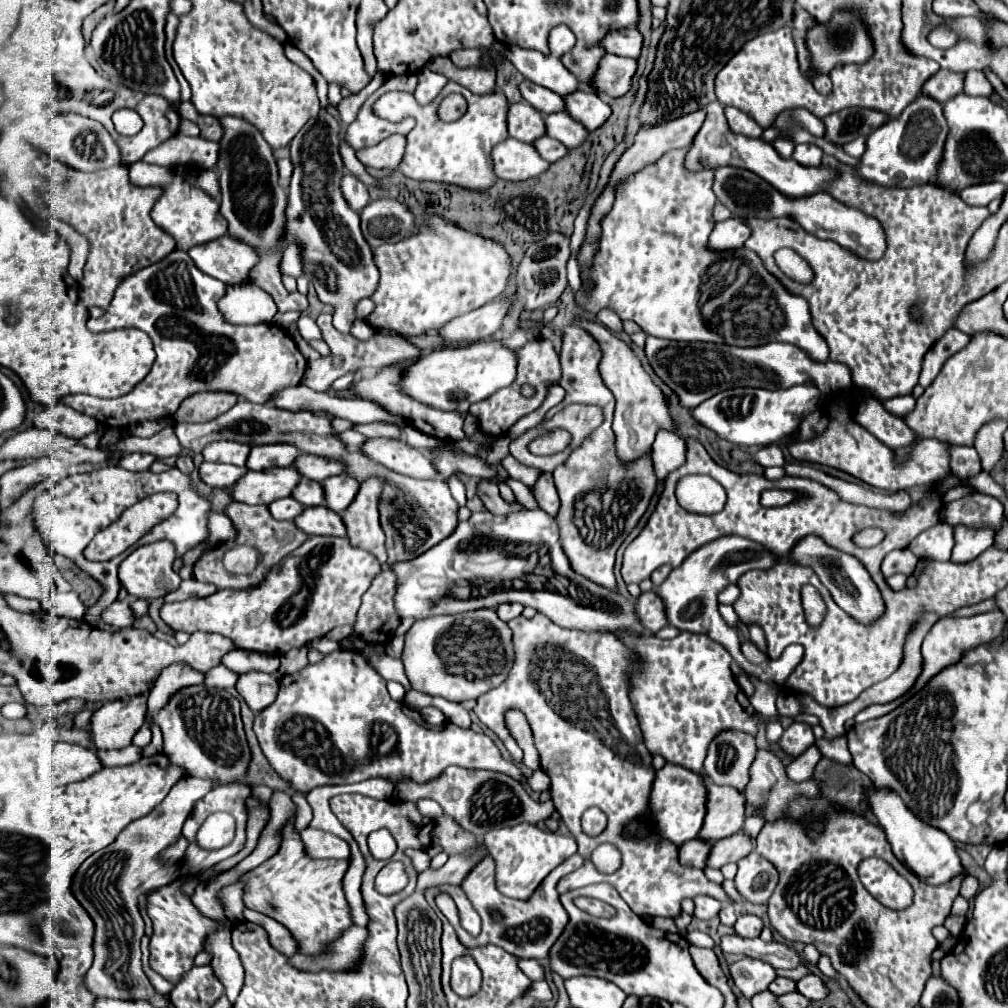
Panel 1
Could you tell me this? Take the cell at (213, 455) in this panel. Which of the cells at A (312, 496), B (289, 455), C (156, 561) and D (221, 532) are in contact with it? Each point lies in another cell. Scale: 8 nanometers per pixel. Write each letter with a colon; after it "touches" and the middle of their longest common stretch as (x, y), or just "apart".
A: apart
B: touches (247, 456)
C: apart
D: apart

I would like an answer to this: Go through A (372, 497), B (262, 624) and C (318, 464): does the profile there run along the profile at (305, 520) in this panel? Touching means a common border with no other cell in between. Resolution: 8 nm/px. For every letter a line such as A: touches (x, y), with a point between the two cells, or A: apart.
A: touches (343, 524)
B: touches (327, 535)
C: apart

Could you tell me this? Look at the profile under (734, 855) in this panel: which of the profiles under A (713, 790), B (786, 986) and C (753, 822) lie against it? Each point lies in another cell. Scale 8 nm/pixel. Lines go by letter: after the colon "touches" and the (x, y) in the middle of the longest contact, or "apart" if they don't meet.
A: touches (726, 836)
B: apart
C: touches (747, 834)

